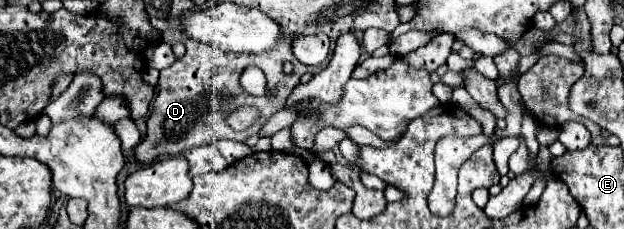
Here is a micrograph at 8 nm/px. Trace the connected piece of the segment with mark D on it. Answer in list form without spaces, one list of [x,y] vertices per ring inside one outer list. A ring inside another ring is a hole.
[[[189,38],[185,42],[185,48],[187,48],[187,52],[181,60],[175,60],[175,64],[161,70],[159,96],[155,98],[153,112],[147,120],[147,136],[135,148],[135,158],[143,164],[159,160],[161,156],[183,154],[183,152],[187,152],[195,146],[213,144],[221,138],[233,138],[233,140],[245,142],[251,134],[259,132],[275,112],[285,108],[287,98],[291,96],[293,88],[299,84],[299,78],[305,72],[313,72],[309,68],[303,68],[303,64],[293,56],[293,52],[287,44],[281,44],[275,50],[263,52],[263,54],[235,54],[235,52],[223,52],[223,50],[211,48],[209,44],[203,44],[203,42],[197,42],[197,40]],[[283,62],[293,62],[295,72],[291,76],[283,74],[283,68],[281,68]],[[251,64],[259,66],[265,72],[267,88],[275,94],[273,100],[271,98],[249,96],[241,90],[239,74]],[[243,104],[257,106],[259,112],[261,112],[261,118],[257,120],[255,130],[233,132],[225,124],[225,116],[231,114],[233,110],[237,110]]]

